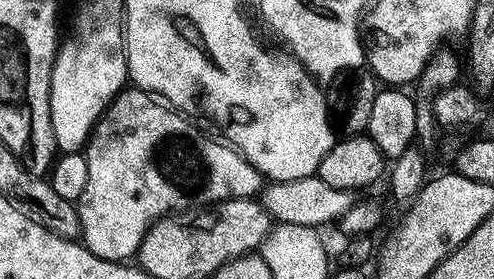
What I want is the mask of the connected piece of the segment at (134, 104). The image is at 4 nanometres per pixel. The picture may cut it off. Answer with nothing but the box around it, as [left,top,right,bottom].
[79,87,265,262]

